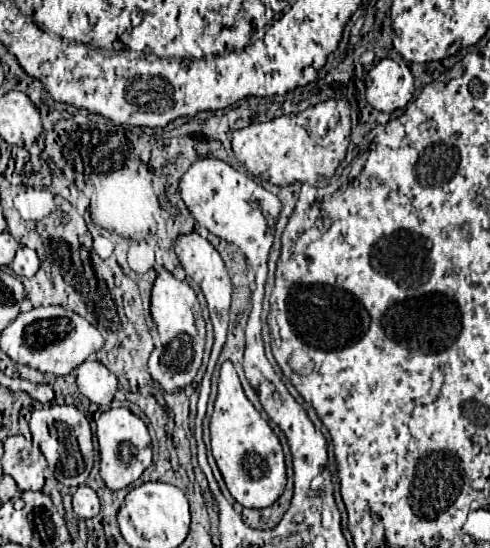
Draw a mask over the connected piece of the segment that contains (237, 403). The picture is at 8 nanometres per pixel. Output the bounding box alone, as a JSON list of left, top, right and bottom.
[210,361,286,509]

